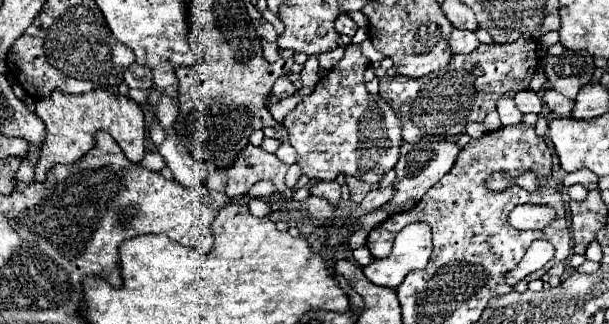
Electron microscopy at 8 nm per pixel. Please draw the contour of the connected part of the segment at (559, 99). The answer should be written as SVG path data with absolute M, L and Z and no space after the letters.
M548 88L548 90L544 92L542 100L544 100L546 108L548 108L550 112L554 112L556 116L570 116L572 106L574 106L574 102L572 102L570 98L566 98L566 96L558 94L558 92L556 92L556 90L552 90L552 88Z

